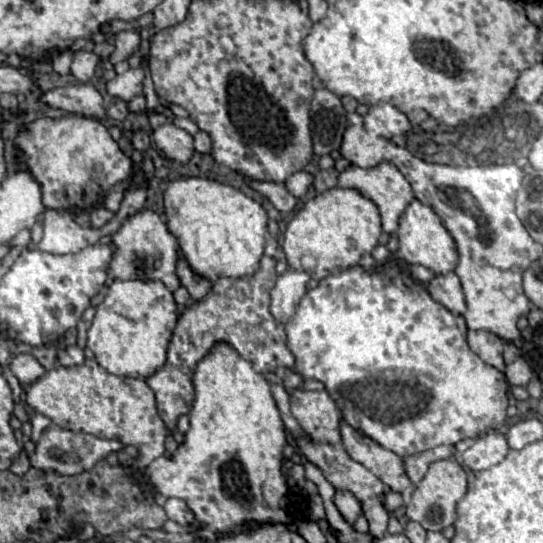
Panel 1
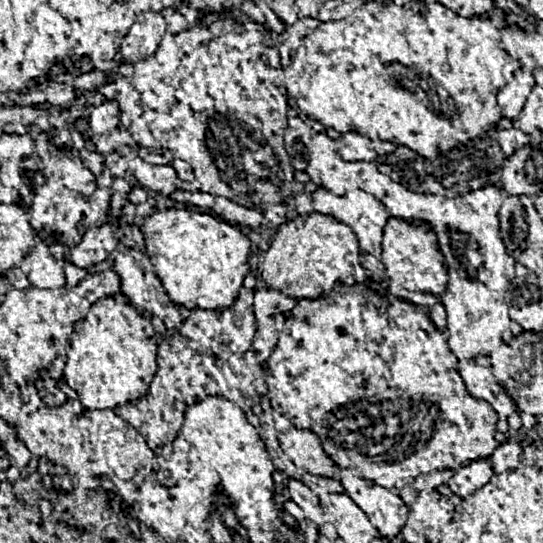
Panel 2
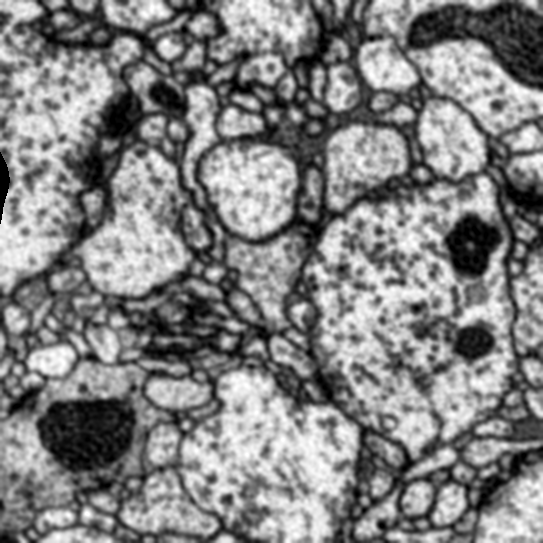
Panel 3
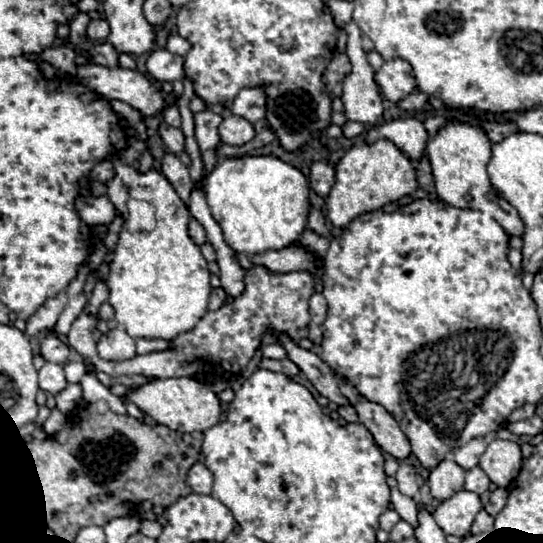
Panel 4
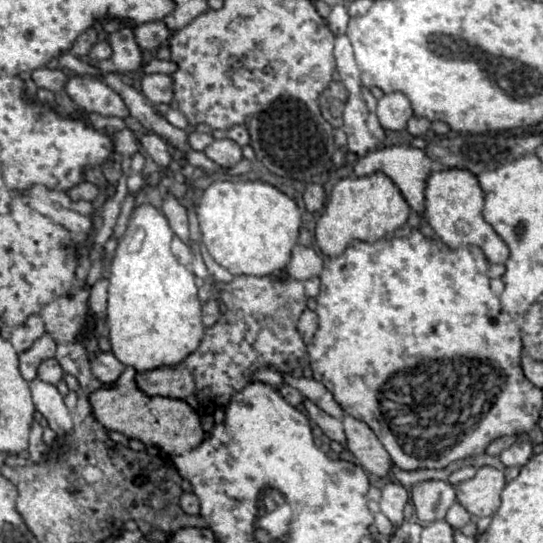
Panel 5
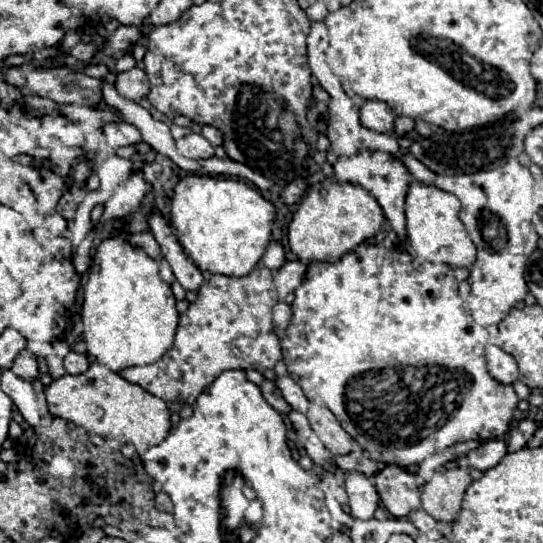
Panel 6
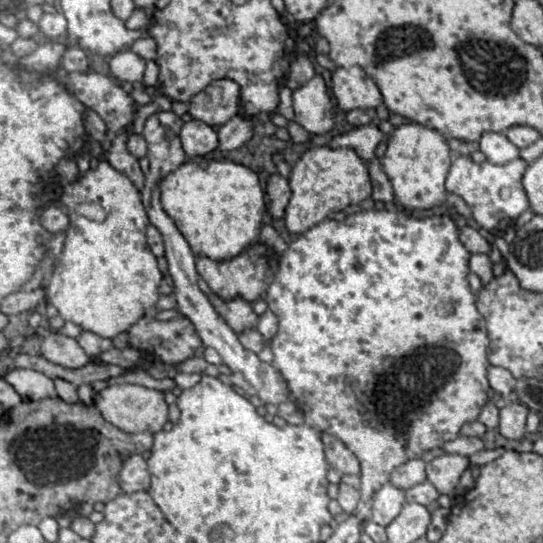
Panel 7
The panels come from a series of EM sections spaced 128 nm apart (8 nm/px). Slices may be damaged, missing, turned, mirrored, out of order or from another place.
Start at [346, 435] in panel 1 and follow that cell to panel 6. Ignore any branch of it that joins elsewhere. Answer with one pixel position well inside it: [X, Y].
[401, 493]

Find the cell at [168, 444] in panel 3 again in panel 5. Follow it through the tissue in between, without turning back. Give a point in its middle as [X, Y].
[190, 505]

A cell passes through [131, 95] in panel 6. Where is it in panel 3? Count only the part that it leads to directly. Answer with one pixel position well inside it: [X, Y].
[171, 47]

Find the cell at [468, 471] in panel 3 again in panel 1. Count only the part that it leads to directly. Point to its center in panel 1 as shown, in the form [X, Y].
[417, 534]

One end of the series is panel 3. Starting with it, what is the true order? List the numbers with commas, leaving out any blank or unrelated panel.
3, 7, 4, 5, 6, 2, 1

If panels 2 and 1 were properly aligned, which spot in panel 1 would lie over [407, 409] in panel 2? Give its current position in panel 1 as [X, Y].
[426, 383]

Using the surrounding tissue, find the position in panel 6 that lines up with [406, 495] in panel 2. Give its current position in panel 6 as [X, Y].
[422, 468]

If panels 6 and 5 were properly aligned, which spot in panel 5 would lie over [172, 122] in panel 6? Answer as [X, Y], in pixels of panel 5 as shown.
[194, 126]

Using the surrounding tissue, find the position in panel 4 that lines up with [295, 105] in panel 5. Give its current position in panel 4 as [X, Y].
[299, 80]

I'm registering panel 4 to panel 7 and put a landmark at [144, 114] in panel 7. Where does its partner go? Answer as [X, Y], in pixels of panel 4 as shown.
[187, 113]

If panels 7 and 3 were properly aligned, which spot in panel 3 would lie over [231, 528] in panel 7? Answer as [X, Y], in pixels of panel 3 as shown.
[262, 508]

